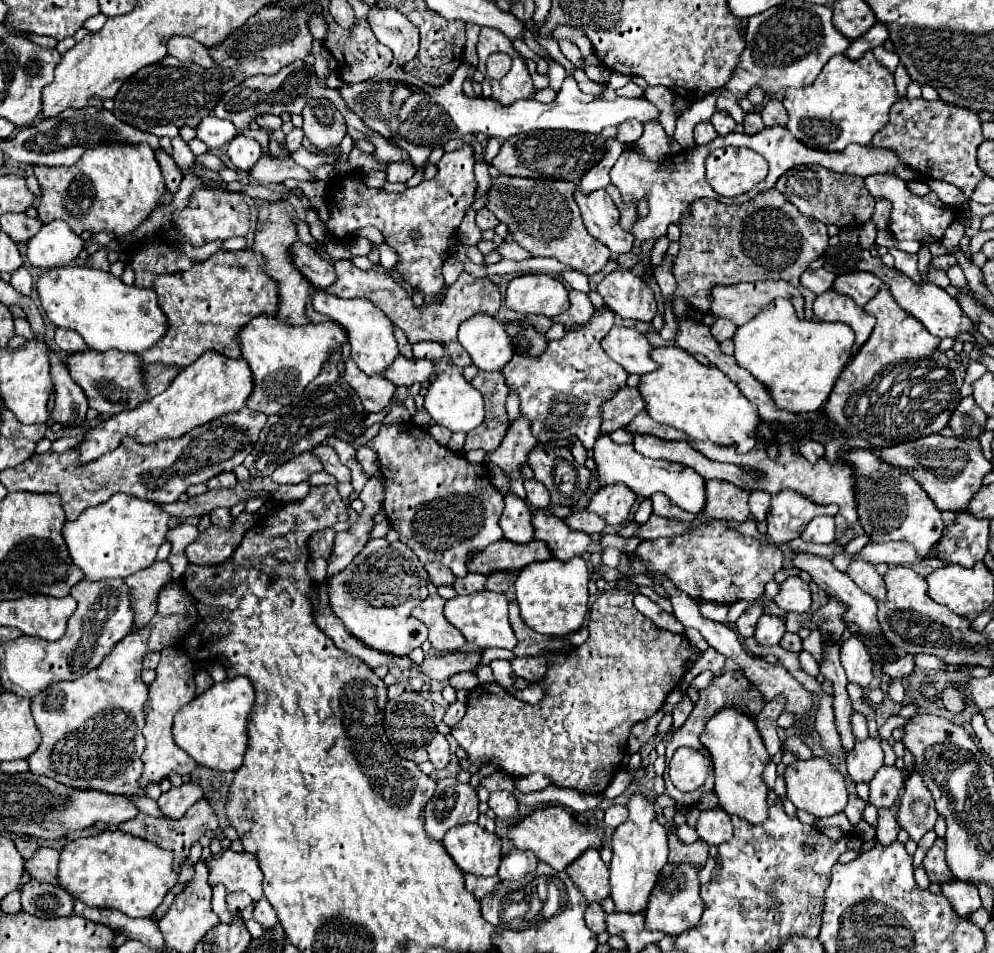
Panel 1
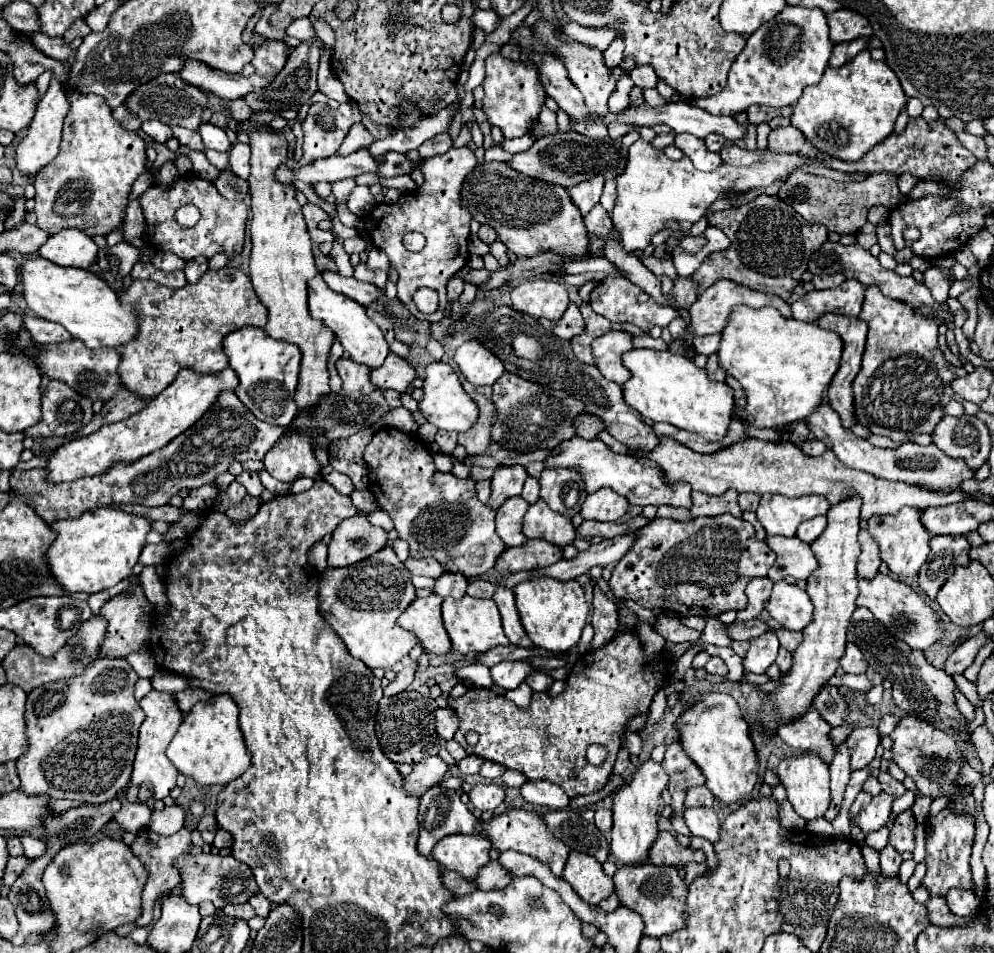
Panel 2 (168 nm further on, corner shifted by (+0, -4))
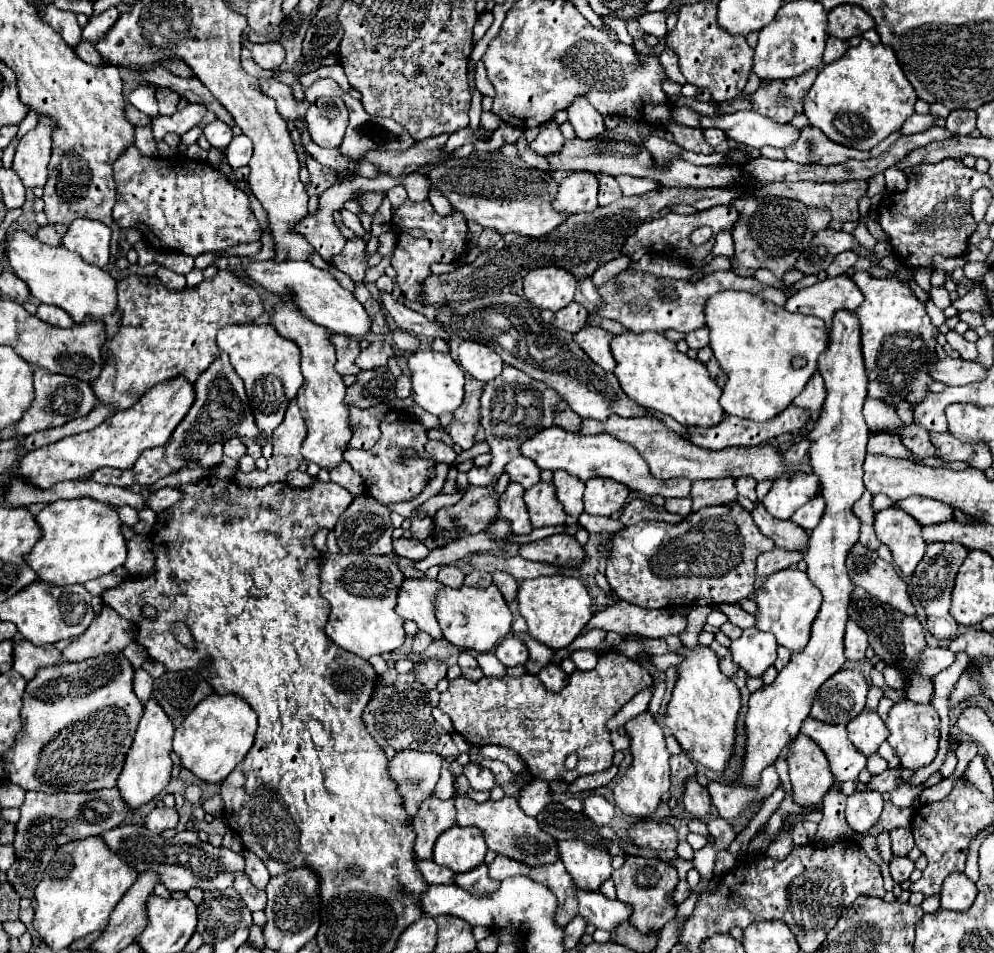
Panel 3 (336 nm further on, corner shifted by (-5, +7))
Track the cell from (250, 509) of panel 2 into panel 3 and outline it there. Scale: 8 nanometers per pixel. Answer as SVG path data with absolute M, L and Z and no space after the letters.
M295 398L289 402L285 420L273 434L273 456L265 470L253 470L249 474L235 474L237 484L245 488L261 488L269 482L285 482L287 472L297 470L301 458L301 444L305 440L305 420L301 420L301 412L297 408Z

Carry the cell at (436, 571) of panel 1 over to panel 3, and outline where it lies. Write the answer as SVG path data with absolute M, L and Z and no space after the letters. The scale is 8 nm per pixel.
M399 538L399 540L393 540L393 552L395 552L397 556L403 556L403 558L423 560L423 558L429 554L429 548L425 548L425 544L421 544L419 540Z

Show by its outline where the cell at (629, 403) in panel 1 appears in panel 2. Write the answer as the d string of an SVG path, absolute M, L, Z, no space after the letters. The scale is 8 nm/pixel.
M584 413L580 415L580 419L576 419L576 433L584 439L596 439L598 433L604 429L606 429L606 423L592 413Z

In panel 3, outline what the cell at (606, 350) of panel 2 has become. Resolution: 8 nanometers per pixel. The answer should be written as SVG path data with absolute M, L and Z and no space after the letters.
M593 326L593 328L583 328L577 334L573 334L573 342L577 342L581 346L581 350L603 370L613 372L615 368L615 360L613 354L609 352L609 340L613 338L613 334Z

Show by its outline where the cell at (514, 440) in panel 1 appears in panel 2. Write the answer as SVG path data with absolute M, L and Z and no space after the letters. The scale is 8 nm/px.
M522 465L496 467L492 477L492 501L488 505L492 505L492 509L498 509L506 499L520 495L526 477L528 473Z

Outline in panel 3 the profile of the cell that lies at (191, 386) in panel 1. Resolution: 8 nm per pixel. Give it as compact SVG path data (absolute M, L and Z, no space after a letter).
M181 376L167 380L167 382L151 388L147 394L143 394L139 398L139 402L133 404L131 408L115 412L101 426L97 426L89 432L83 432L83 434L63 438L51 446L43 446L33 452L27 452L19 460L19 466L15 472L11 472L11 476L23 478L25 482L33 484L35 488L47 490L53 484L63 482L63 480L89 478L95 470L99 470L103 466L131 468L143 450L161 446L169 440L169 436L173 434L177 424L189 412L191 404L193 404L193 384L189 384Z

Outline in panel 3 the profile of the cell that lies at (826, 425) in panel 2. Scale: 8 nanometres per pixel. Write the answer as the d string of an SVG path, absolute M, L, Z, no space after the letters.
M815 372L815 374L811 376L811 380L807 382L805 390L801 392L801 396L797 396L797 398L793 400L793 404L801 406L801 408L807 408L809 414L811 414L813 418L817 418L819 412L821 412L823 400L825 400L825 384L823 384L821 374Z

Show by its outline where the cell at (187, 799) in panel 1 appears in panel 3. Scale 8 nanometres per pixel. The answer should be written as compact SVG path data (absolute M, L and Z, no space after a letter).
M155 808L145 818L145 828L153 834L161 834L163 830L175 828L179 822L179 814L175 808Z

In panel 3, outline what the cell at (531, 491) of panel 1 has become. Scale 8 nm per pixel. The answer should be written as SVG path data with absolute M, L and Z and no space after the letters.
M517 456L511 462L507 462L503 472L509 474L513 482L519 482L523 488L531 488L533 484L539 482L537 464L533 464L533 460L525 460L525 456Z

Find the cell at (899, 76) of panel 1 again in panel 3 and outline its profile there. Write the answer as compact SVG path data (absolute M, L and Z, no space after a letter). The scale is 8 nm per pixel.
M894 132L893 134L889 135L885 140L881 141L877 146L871 149L871 158L877 157L881 153L885 152L900 137L900 132Z

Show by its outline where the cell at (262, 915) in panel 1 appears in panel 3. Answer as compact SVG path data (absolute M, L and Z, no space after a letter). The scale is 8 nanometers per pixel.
M243 848L243 858L245 858L245 874L253 880L253 884L257 884L257 888L265 888L265 884L269 882L269 872L265 868L265 864L249 850Z

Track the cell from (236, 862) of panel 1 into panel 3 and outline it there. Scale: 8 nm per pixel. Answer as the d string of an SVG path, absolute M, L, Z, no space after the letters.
M117 826L109 832L103 832L101 838L109 846L109 850L123 858L139 874L155 872L159 876L159 884L163 884L171 892L187 892L193 886L201 890L225 890L233 886L233 872L243 870L245 866L241 854L235 854L223 846L213 848L209 842L199 840L193 830L177 832L173 838L161 838L149 832L145 826Z

